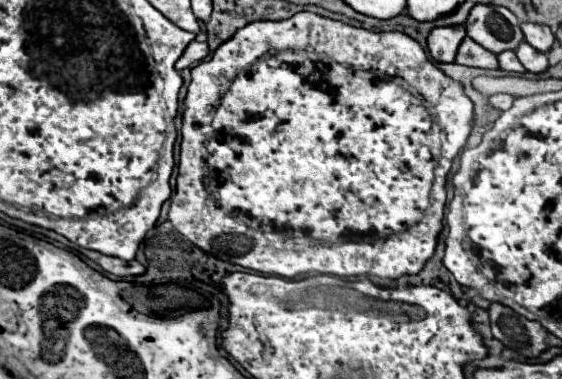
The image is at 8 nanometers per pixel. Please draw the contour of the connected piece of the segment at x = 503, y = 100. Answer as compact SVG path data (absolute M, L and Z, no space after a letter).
M500 93L500 95L492 95L488 101L490 101L490 105L492 105L492 107L506 111L506 109L510 109L510 107L512 107L514 99L516 99L516 97L510 97L508 93Z

